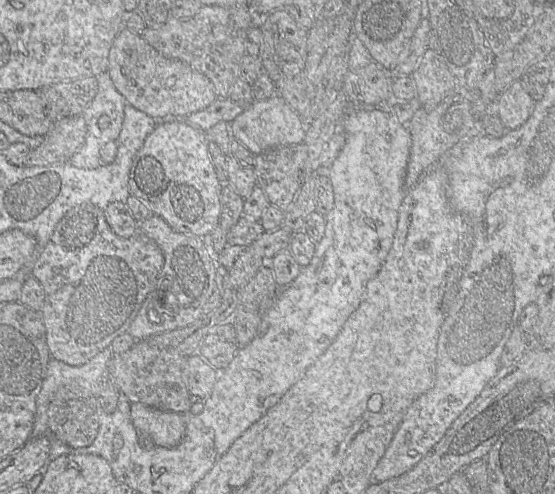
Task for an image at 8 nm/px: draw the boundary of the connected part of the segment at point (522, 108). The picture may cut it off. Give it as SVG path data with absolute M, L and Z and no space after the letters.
M517 80L498 97L495 112L507 130L515 130L530 117L535 101L525 89L521 80Z

